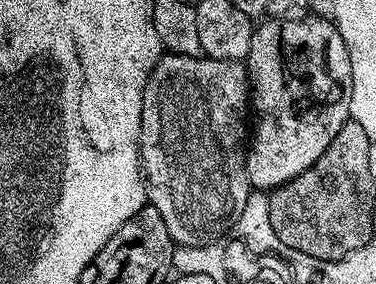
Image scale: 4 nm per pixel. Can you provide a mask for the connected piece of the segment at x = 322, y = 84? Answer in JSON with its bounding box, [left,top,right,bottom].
[244,17,352,192]

